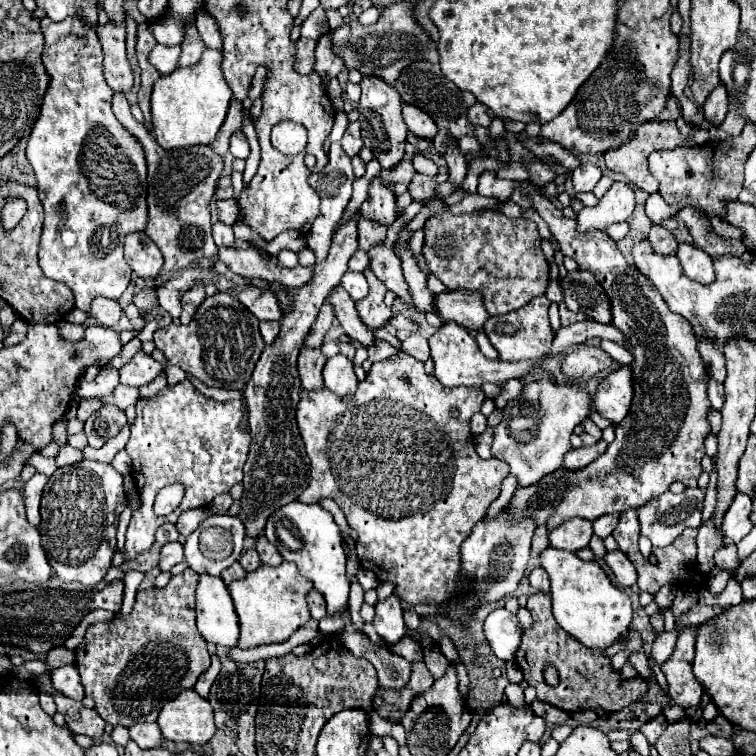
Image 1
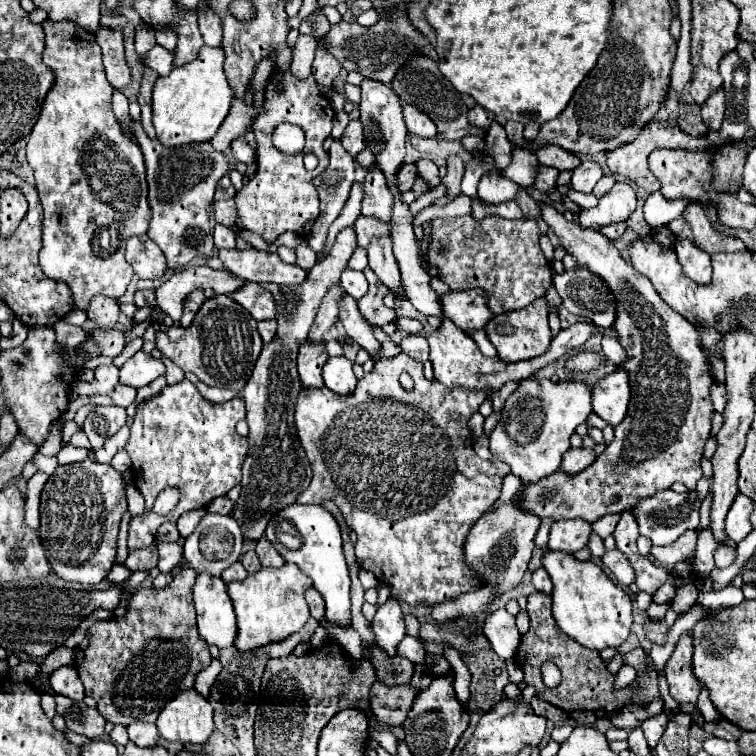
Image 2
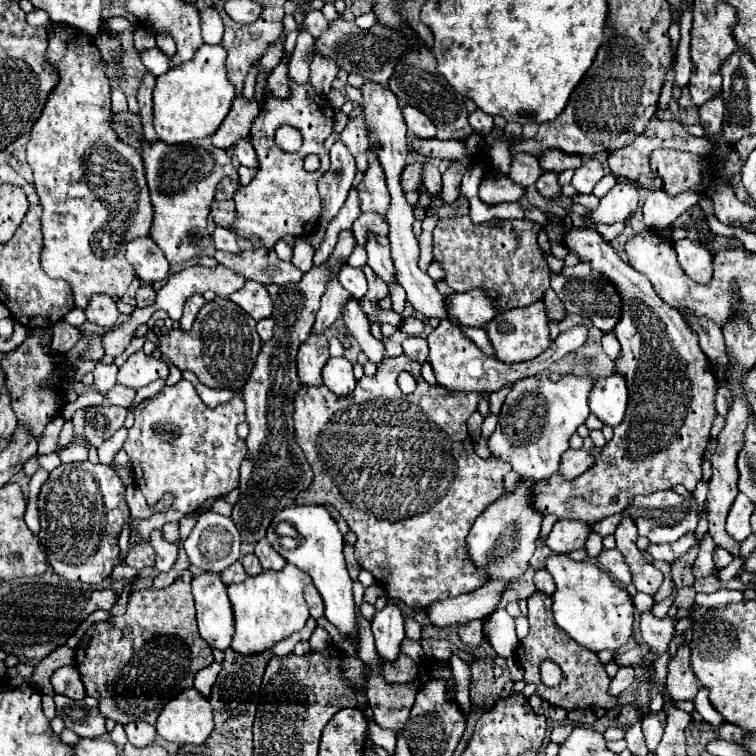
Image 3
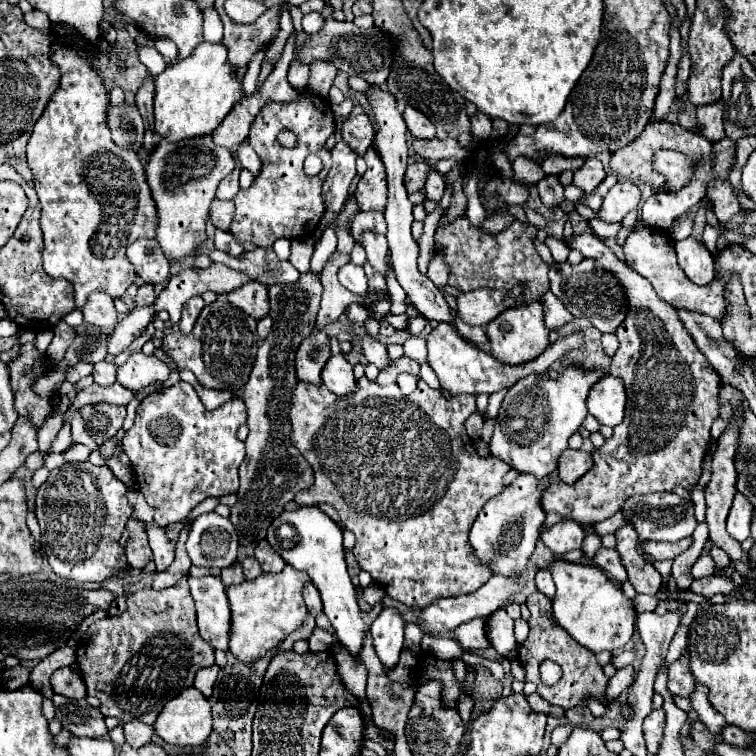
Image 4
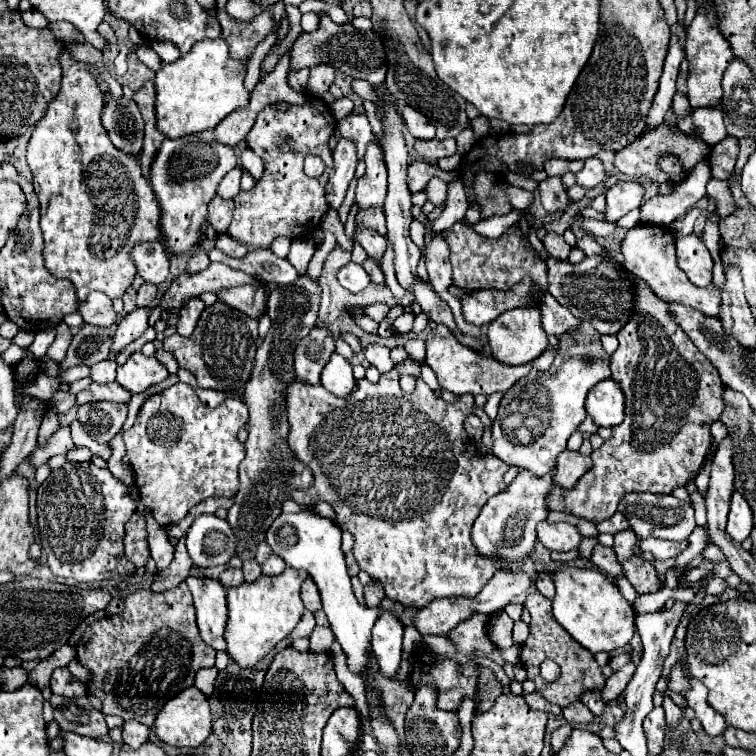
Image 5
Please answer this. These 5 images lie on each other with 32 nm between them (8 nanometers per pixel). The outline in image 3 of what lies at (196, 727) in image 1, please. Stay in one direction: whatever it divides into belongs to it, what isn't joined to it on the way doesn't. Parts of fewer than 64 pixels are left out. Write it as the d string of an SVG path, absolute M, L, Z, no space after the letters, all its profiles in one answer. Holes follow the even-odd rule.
M188 688L162 708L156 730L162 738L182 746L204 744L214 730L212 706L196 688Z

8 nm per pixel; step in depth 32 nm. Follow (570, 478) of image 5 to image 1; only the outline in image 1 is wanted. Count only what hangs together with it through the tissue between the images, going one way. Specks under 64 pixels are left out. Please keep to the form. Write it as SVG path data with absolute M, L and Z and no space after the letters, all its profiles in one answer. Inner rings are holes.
M598 440L598 442L592 444L592 446L582 446L582 448L570 450L570 452L564 456L564 466L566 466L566 468L584 468L584 466L590 464L592 460L596 460L606 448L608 448L608 444L606 444L604 440Z

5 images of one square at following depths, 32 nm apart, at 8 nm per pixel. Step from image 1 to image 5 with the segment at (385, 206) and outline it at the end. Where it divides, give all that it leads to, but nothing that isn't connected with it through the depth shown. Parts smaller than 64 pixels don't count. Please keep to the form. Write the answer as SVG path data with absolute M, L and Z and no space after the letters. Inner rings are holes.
M376 138L366 148L366 172L362 178L358 178L356 188L356 204L360 208L378 208L386 200L386 164L384 156L380 152L380 146L376 144Z

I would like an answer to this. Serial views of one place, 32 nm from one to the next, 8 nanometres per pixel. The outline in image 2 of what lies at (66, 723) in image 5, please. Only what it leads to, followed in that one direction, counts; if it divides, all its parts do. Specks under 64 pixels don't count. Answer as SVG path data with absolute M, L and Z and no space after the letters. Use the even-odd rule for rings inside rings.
M54 694L54 700L58 706L56 710L60 716L64 716L68 730L72 730L76 734L84 734L90 740L102 738L106 720L100 716L100 712L96 708L88 708L84 702L70 700L62 694Z

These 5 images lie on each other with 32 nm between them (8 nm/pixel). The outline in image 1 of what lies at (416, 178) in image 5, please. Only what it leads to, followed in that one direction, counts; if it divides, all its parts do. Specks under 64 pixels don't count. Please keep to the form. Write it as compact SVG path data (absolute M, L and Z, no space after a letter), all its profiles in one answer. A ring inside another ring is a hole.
M406 160L396 164L396 168L392 168L392 172L384 172L384 170L380 172L380 178L384 180L384 186L396 196L400 196L408 190L408 184L410 184L412 176L414 176L414 168Z

